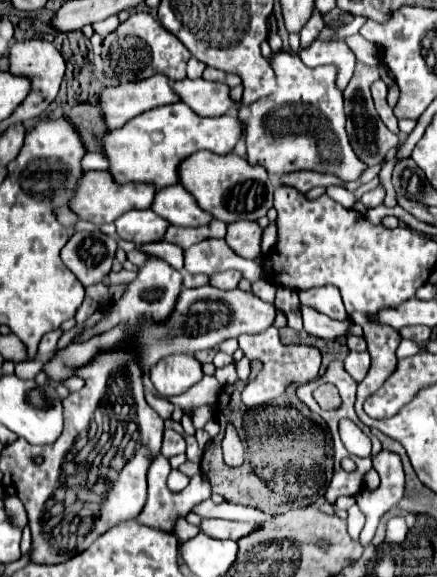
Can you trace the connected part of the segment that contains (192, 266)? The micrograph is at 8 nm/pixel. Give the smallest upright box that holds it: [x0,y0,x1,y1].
[185,238,269,283]

